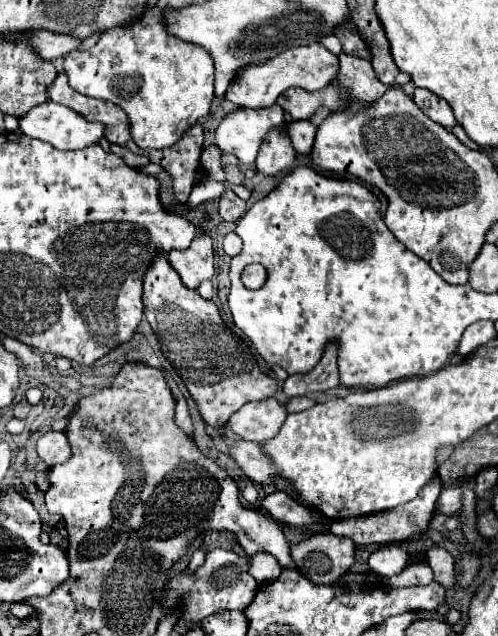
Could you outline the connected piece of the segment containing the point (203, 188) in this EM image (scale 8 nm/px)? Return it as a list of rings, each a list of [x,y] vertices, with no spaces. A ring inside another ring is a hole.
[[[213,179],[195,185],[195,189],[191,191],[191,197],[189,197],[189,201],[187,201],[187,209],[195,209],[195,207],[199,207],[199,205],[205,203],[205,201],[219,199],[219,195],[221,195],[227,187],[229,187],[229,185],[219,183],[219,181],[213,181]]]

